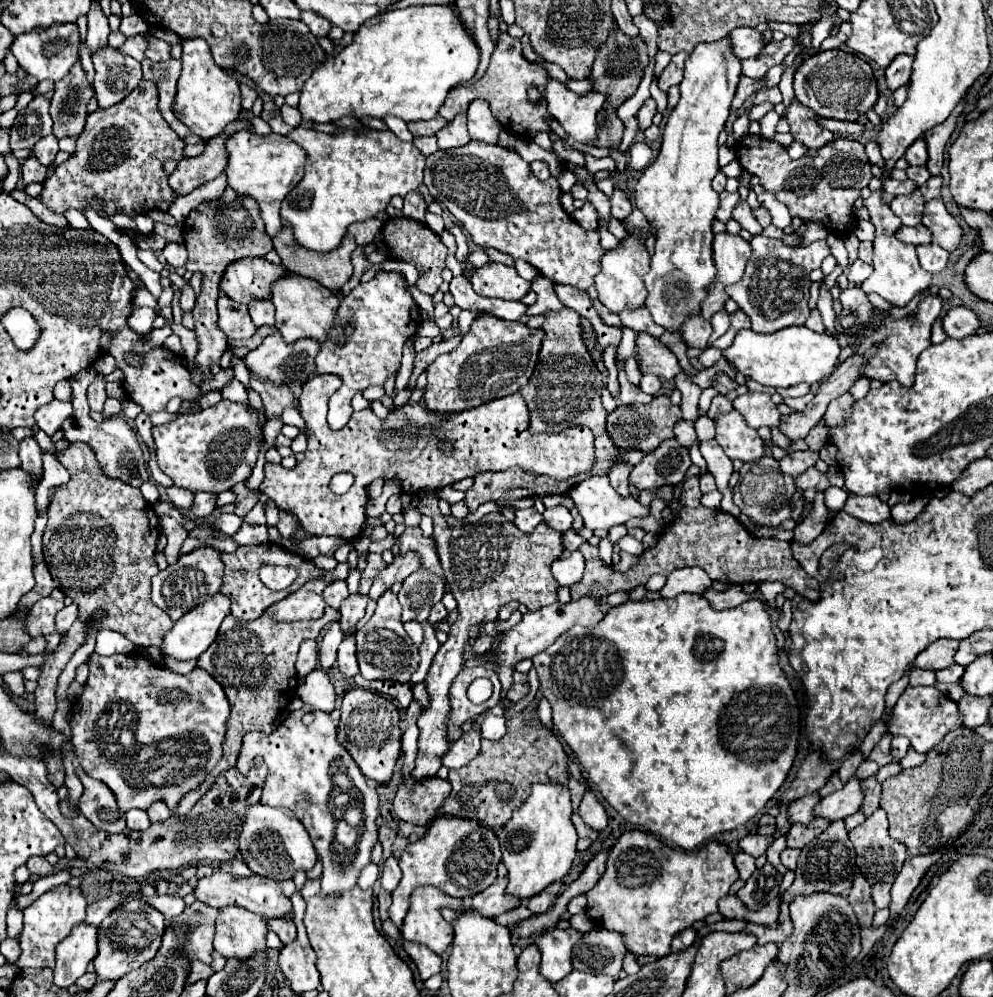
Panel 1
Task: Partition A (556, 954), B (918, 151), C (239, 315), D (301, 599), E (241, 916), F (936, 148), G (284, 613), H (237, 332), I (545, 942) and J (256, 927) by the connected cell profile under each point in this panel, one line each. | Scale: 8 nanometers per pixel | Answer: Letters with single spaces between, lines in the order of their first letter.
A I
B
C H
D G
E J
F

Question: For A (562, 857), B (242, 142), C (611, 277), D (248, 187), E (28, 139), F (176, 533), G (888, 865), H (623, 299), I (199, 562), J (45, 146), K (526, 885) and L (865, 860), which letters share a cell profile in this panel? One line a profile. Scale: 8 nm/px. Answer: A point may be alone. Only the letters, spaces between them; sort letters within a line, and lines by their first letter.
A K
B D
C H
E
F
G L
I
J

